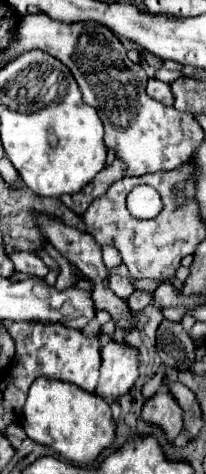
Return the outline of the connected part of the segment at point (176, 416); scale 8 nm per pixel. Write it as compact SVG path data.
M160 390L146 400L142 408L142 420L162 428L170 442L174 442L182 430L182 410L168 390Z

